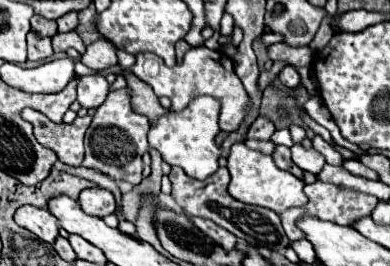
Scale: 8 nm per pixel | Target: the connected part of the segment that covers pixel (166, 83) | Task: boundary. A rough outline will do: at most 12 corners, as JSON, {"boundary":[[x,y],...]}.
{"boundary":[[191,48],[165,66],[141,52],[131,72],[171,108],[207,94],[221,102],[221,130],[245,116],[247,92],[219,50]]}

